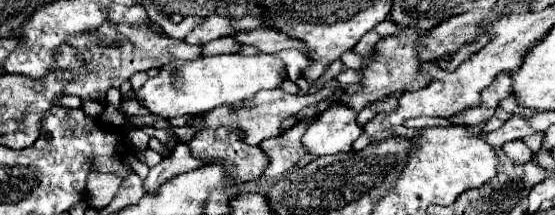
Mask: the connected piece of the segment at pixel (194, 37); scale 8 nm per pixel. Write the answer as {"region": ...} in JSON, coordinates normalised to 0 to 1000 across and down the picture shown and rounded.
{"region":[[[375,74],[371,102],[364,121],[350,130],[332,186],[339,205],[371,205],[378,186],[389,186],[389,177],[400,177],[400,167],[414,167],[422,149],[425,149],[425,130],[418,130],[411,84],[404,84],[404,74]]]}

